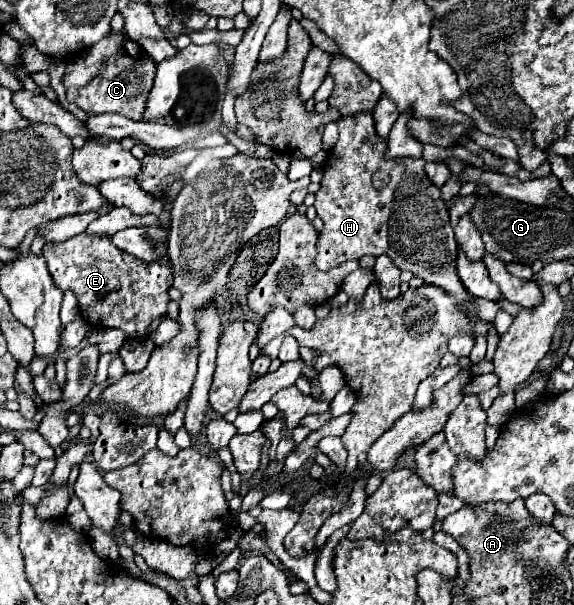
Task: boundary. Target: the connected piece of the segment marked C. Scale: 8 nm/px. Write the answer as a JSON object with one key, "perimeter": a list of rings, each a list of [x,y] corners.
{"perimeter":[[[128,54],[110,58],[108,66],[86,86],[70,88],[66,92],[66,100],[72,100],[84,111],[118,112],[120,116],[140,120],[140,112],[144,112],[144,96],[148,96],[148,92],[152,88],[154,74],[156,74],[156,64],[150,58],[134,60]]]}

